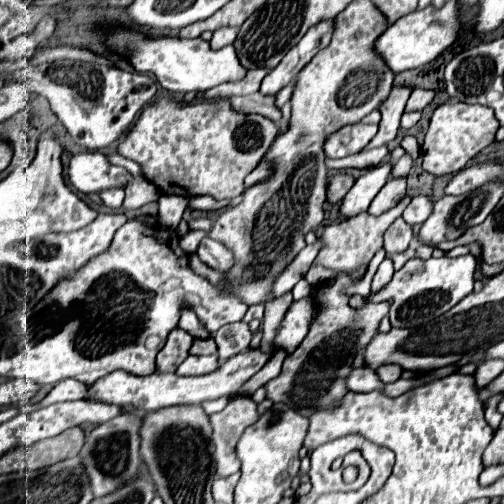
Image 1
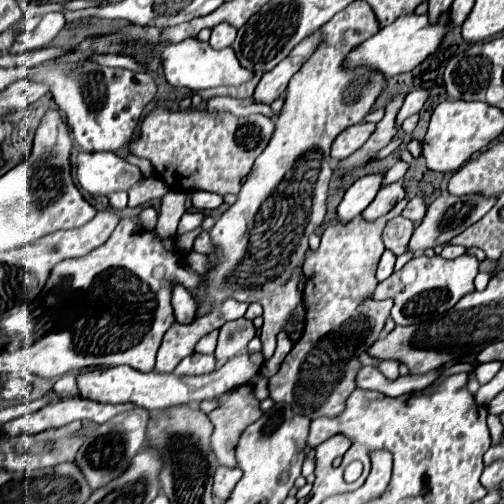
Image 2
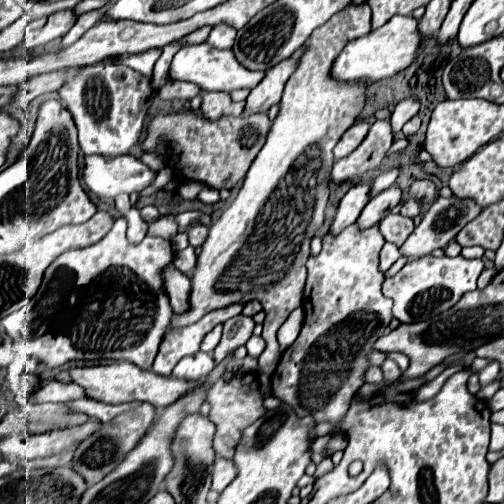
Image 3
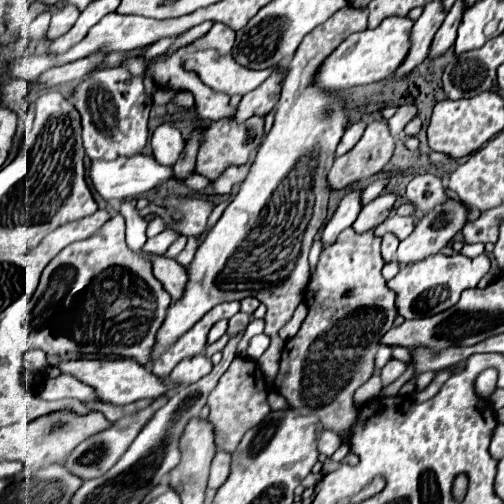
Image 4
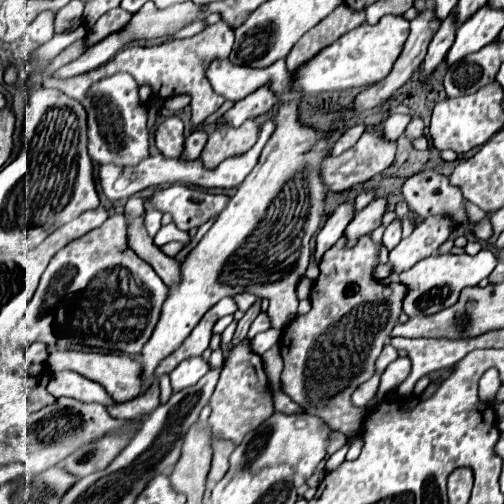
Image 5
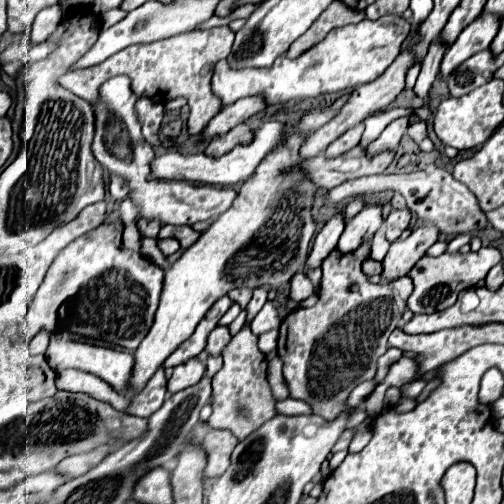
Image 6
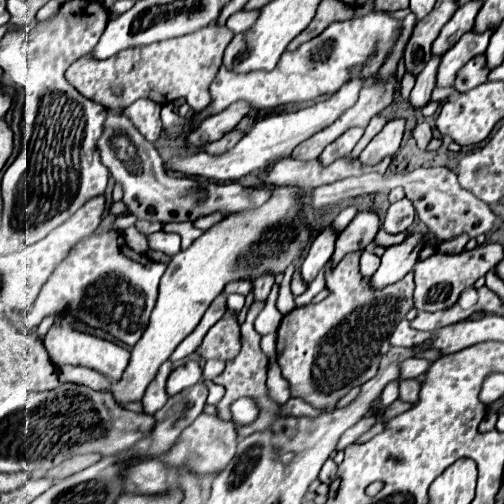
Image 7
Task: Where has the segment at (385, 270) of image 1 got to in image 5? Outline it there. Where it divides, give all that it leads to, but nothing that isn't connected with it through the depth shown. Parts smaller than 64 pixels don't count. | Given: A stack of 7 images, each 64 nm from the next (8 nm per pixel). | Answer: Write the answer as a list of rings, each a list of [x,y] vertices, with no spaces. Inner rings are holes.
[[[394,218],[388,226],[386,226],[386,232],[384,232],[384,246],[388,250],[392,250],[392,246],[396,246],[402,238],[402,220],[400,218]]]

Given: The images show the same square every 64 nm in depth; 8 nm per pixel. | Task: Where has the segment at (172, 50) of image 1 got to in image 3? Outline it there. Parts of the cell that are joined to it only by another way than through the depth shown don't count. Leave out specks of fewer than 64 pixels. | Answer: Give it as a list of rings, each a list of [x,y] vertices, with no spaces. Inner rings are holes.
[[[204,42],[194,46],[182,46],[170,64],[170,76],[172,80],[182,80],[202,86],[204,90],[232,92],[232,90],[252,90],[264,78],[264,72],[246,70],[242,64],[238,64],[232,50],[216,50]]]

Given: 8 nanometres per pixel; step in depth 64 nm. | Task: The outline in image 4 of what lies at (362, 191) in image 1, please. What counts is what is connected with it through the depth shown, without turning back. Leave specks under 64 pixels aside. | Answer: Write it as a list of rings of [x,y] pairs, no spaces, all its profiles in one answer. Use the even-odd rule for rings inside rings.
[[[350,192],[348,196],[342,198],[342,202],[336,208],[334,216],[328,220],[328,224],[322,230],[322,248],[328,248],[330,244],[334,244],[336,238],[338,238],[338,234],[344,228],[352,226],[352,222],[356,220],[360,208],[362,208],[362,204],[360,204],[360,192]]]

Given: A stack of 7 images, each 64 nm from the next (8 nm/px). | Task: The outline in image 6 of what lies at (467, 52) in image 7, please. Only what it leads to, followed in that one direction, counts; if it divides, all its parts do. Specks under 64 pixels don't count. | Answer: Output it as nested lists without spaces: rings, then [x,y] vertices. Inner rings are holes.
[[[482,14],[470,26],[466,26],[460,38],[452,46],[448,46],[444,54],[444,60],[440,64],[440,78],[446,80],[456,70],[456,66],[460,66],[470,56],[486,50],[494,40],[498,28],[500,28],[500,18],[492,14]]]

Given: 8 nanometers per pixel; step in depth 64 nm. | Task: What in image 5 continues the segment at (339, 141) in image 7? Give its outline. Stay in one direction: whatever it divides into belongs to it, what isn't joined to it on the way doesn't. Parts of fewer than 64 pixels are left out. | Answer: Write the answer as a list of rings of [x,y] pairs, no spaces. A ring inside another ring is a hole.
[[[354,124],[354,126],[350,126],[350,128],[346,128],[344,130],[344,134],[332,144],[332,154],[330,156],[340,156],[342,152],[346,152],[348,148],[352,148],[358,140],[360,140],[360,136],[362,136],[362,132],[364,132],[364,124]]]

